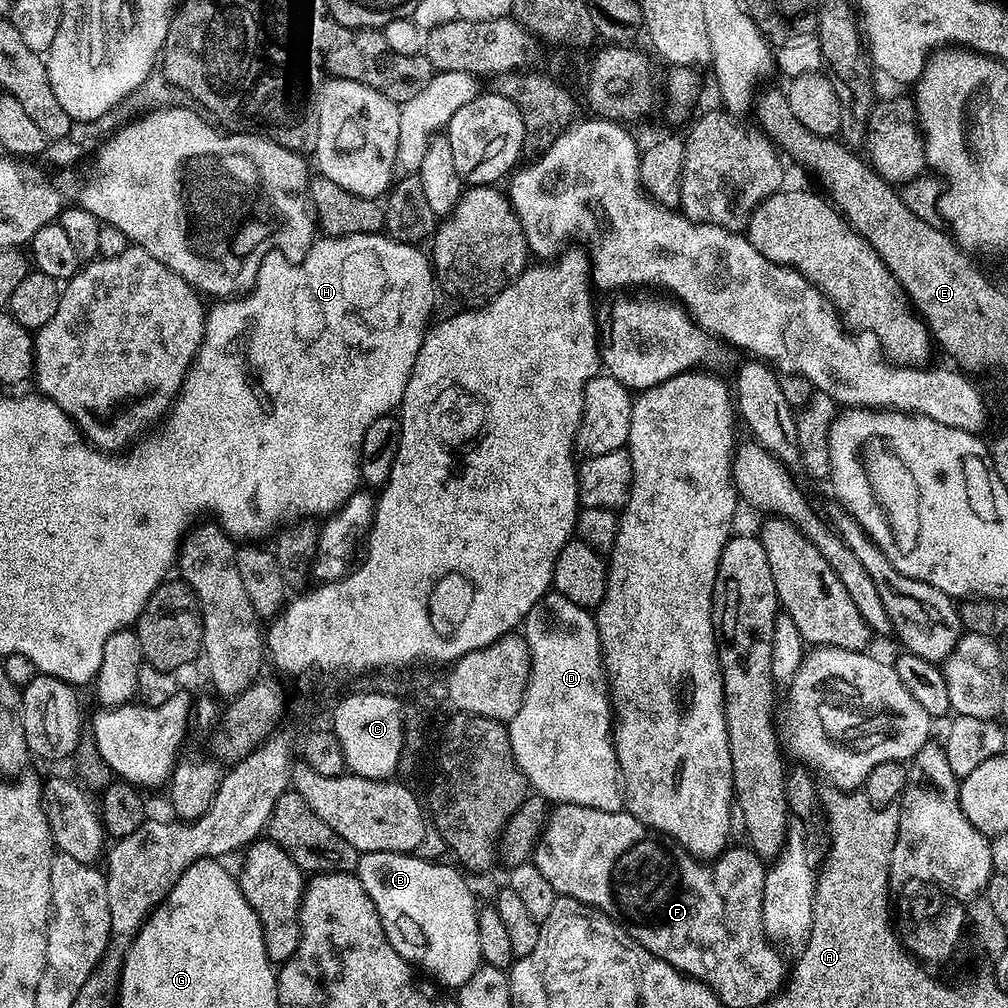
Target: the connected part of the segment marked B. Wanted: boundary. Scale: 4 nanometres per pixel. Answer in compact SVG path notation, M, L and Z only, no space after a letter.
M362 852L354 874L378 910L390 946L445 989L458 990L482 963L476 917L478 903L460 877L461 869L449 864L435 864L423 860L420 854L406 852Z

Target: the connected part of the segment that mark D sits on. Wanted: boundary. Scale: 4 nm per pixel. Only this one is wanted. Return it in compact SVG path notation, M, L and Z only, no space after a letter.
M552 590L532 607L530 614L526 614L522 635L528 643L532 669L522 706L518 714L507 721L516 765L529 785L549 802L581 804L607 812L621 811L624 794L616 745L612 743L612 701L608 695L608 677L604 670L604 655L600 649L595 615L582 606L574 606L574 602Z

